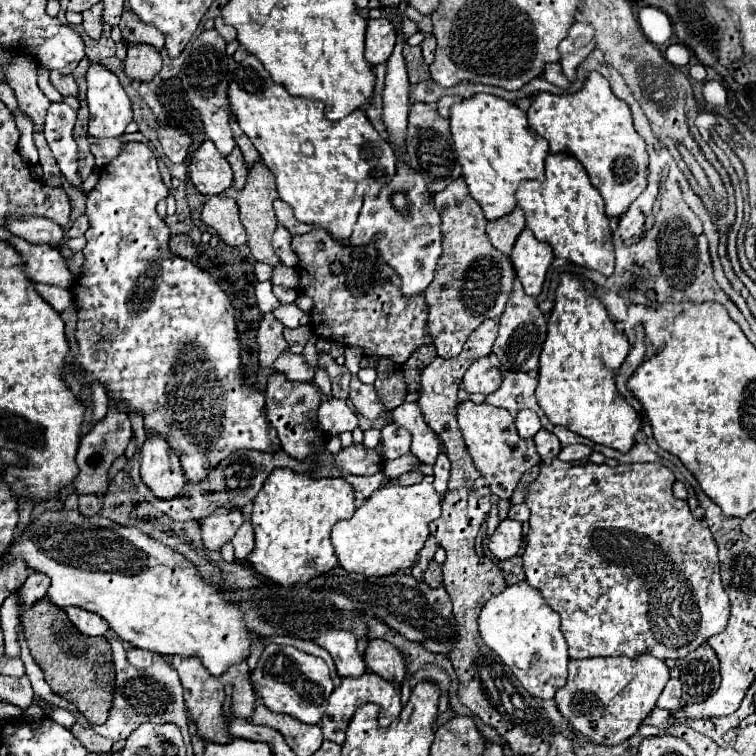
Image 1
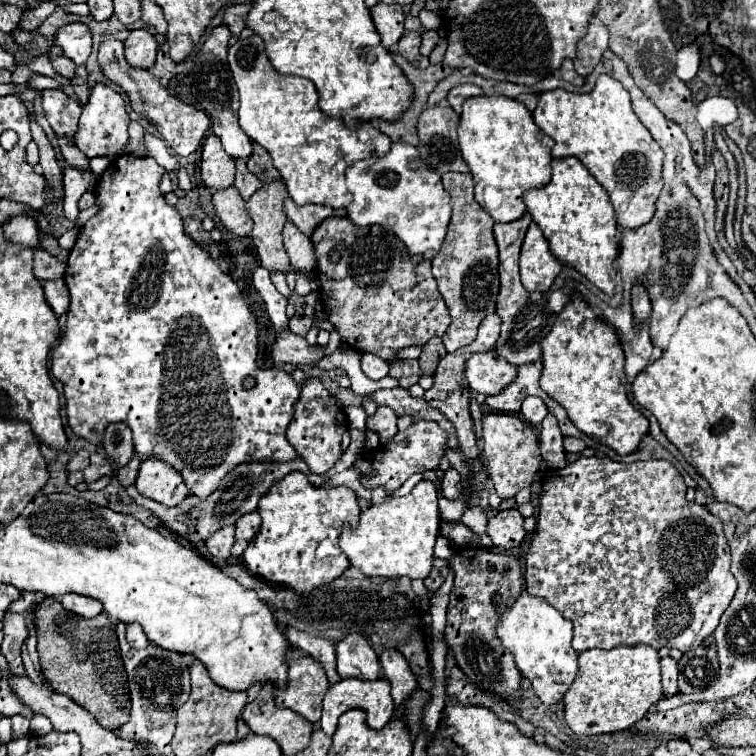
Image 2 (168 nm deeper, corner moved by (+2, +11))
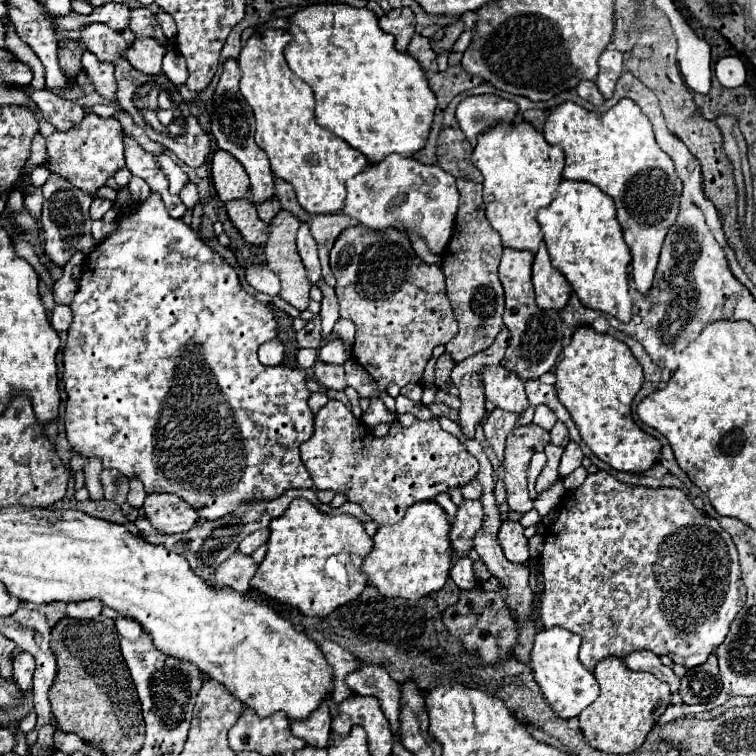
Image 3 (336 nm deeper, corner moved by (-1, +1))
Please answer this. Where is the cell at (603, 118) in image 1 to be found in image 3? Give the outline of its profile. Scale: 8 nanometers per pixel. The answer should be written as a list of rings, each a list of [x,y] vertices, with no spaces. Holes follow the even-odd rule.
[[[622,99],[604,115],[566,101],[550,111],[544,137],[550,145],[560,145],[566,153],[564,179],[592,183],[614,199],[624,241],[632,251],[636,289],[648,293],[664,237],[678,219],[682,195],[682,181],[674,171],[672,159],[658,147],[648,117],[632,99]]]

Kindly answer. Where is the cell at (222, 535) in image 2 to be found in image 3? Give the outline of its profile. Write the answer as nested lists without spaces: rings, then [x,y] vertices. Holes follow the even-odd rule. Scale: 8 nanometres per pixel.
[[[236,553],[236,555],[232,555],[232,559],[228,559],[224,565],[218,567],[218,571],[214,575],[214,585],[218,589],[230,587],[230,589],[246,595],[250,589],[250,581],[256,575],[256,569],[258,569],[258,565],[254,563],[252,557]]]

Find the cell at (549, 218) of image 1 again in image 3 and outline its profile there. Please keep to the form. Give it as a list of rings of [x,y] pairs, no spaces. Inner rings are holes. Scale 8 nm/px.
[[[562,181],[556,199],[538,211],[538,223],[544,233],[552,265],[568,279],[572,291],[584,307],[608,313],[624,323],[632,317],[632,297],[628,291],[630,249],[622,239],[622,227],[616,219],[614,203],[592,183]]]

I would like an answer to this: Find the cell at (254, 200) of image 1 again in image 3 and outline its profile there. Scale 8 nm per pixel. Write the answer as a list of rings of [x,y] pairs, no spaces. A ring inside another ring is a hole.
[[[280,211],[272,225],[270,225],[270,237],[266,241],[266,257],[268,257],[268,267],[280,277],[280,283],[282,283],[282,289],[280,289],[280,297],[284,301],[288,301],[292,307],[296,307],[298,311],[306,311],[308,309],[308,303],[310,303],[310,289],[312,289],[312,283],[308,279],[308,273],[304,269],[304,263],[296,251],[296,231],[300,227],[300,221],[288,213],[288,211]]]

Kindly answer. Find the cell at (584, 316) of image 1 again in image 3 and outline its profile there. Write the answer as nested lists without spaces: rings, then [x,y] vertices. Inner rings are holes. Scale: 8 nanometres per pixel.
[[[590,325],[580,327],[574,335],[568,347],[562,351],[562,359],[556,365],[556,391],[558,399],[564,403],[564,407],[570,411],[582,439],[592,449],[596,457],[600,457],[604,463],[614,467],[616,471],[626,473],[644,473],[654,467],[654,463],[660,459],[662,443],[654,439],[652,435],[644,433],[632,419],[632,401],[636,393],[640,391],[644,383],[642,367],[638,365],[636,357],[630,353],[628,345],[618,341],[616,337],[608,333],[598,333]]]

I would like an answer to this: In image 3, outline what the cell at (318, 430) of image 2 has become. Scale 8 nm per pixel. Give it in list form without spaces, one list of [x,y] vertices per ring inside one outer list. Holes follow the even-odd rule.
[[[330,401],[318,411],[314,435],[302,443],[300,451],[316,489],[360,495],[360,507],[378,527],[400,521],[406,509],[418,501],[434,501],[438,493],[464,487],[476,479],[480,469],[478,459],[446,433],[438,419],[414,421],[410,427],[396,421],[386,437],[376,437],[340,401]]]

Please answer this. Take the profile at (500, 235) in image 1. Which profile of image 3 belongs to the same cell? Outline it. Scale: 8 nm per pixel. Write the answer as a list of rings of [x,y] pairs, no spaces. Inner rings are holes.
[[[504,249],[500,261],[500,281],[506,291],[504,325],[512,333],[512,341],[504,357],[504,367],[512,369],[522,381],[538,379],[548,373],[562,353],[562,317],[558,311],[544,311],[536,305],[532,287],[532,263],[534,255],[530,251],[512,249]]]

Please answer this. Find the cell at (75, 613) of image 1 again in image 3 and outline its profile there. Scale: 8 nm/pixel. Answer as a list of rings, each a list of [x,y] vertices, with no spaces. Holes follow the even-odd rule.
[[[88,599],[88,601],[74,601],[68,603],[68,617],[72,619],[96,619],[102,611],[102,603],[98,599]]]

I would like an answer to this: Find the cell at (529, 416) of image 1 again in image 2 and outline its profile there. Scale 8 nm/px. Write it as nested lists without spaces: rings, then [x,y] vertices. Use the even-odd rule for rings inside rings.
[[[527,397],[523,401],[523,407],[521,407],[521,417],[531,423],[531,425],[539,425],[547,415],[547,407],[545,403],[539,399],[539,397]]]

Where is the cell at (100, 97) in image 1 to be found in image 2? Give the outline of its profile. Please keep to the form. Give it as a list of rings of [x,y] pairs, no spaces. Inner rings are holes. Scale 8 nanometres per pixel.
[[[95,83],[91,87],[91,95],[87,105],[83,107],[81,119],[79,119],[79,131],[75,135],[75,145],[85,153],[85,157],[115,157],[121,153],[121,147],[129,141],[127,135],[127,125],[129,125],[129,115],[125,109],[125,101],[123,97],[109,89],[107,85]]]

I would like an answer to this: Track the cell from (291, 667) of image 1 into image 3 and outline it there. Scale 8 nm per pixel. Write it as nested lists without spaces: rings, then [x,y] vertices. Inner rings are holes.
[[[322,703],[320,709],[316,709],[308,719],[292,721],[292,733],[312,747],[326,747],[330,739],[330,725],[332,719],[328,713],[328,705]]]

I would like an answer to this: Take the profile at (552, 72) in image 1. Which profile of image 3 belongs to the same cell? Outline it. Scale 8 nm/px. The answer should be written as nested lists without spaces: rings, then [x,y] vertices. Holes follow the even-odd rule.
[[[584,81],[582,85],[576,87],[576,93],[584,99],[584,101],[590,101],[594,105],[602,105],[604,103],[604,97],[602,93],[598,91],[598,87],[592,83],[592,81]]]

